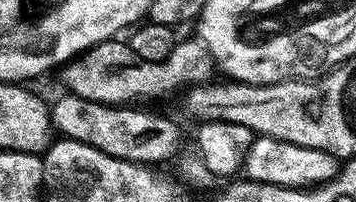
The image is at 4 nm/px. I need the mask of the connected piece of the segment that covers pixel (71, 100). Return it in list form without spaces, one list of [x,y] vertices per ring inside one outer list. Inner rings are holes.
[[[63,95],[56,105],[50,106],[51,124],[56,134],[62,135],[68,141],[80,141],[89,147],[97,147],[97,151],[105,151],[105,155],[116,157],[122,161],[133,161],[148,167],[154,166],[154,161],[167,161],[179,149],[179,129],[167,117],[158,117],[155,113],[142,113],[135,107],[116,107],[102,105],[89,99],[81,99]]]

